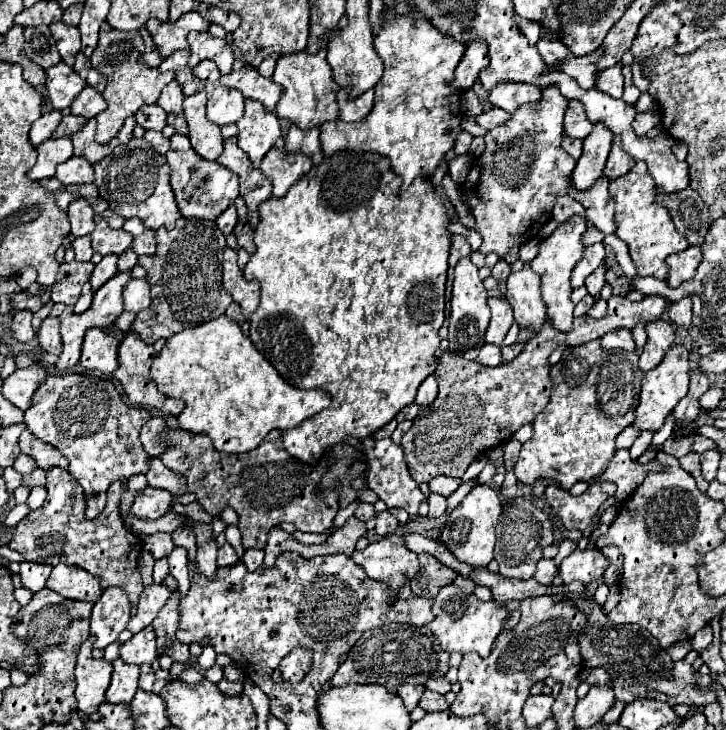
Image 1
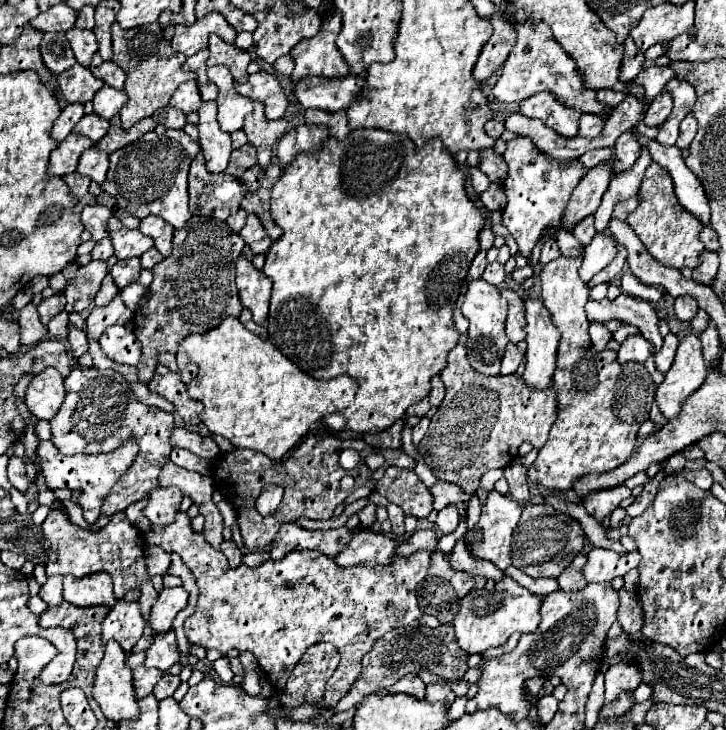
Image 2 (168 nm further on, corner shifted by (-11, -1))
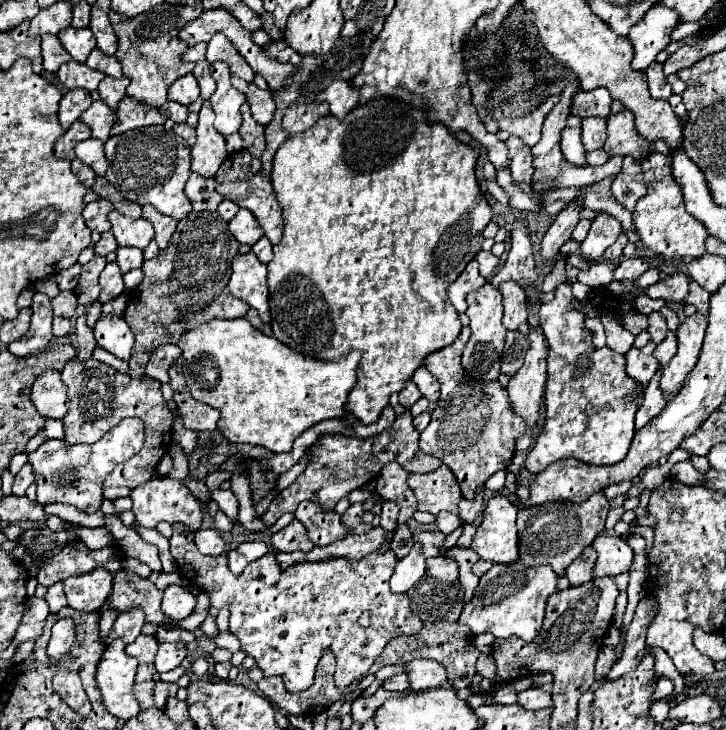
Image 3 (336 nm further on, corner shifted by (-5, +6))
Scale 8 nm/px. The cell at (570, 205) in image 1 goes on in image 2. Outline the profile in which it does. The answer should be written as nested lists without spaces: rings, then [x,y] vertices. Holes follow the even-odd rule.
[[[587,217],[587,219],[583,219],[583,223],[577,223],[577,227],[575,227],[575,231],[573,231],[573,235],[583,243],[583,245],[589,245],[591,243],[591,239],[595,237],[595,227],[593,227],[593,217]]]

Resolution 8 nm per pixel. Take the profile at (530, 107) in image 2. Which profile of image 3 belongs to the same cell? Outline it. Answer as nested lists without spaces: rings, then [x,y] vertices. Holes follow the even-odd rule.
[[[569,114],[567,116],[567,126],[561,130],[561,152],[563,156],[575,164],[575,166],[585,166],[585,148],[581,144],[581,118]]]

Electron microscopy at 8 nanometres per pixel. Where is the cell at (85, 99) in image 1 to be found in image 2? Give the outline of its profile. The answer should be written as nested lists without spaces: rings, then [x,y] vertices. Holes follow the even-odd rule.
[[[103,85],[99,89],[99,95],[95,95],[93,99],[95,113],[103,119],[111,119],[113,115],[117,115],[125,103],[127,103],[127,95],[121,89],[109,85]]]

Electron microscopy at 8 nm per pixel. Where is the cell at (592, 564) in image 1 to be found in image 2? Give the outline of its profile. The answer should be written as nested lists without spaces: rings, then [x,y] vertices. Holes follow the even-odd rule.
[[[591,549],[587,555],[587,565],[583,567],[583,575],[589,583],[613,581],[615,577],[623,577],[627,571],[639,565],[639,553],[615,553],[609,549]]]

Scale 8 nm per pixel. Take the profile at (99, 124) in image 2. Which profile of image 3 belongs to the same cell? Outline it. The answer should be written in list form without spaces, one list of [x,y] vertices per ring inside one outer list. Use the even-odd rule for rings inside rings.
[[[95,100],[79,118],[81,122],[85,122],[89,128],[91,128],[91,136],[101,140],[101,142],[107,142],[109,138],[109,130],[115,122],[115,116],[113,116],[113,110],[101,102],[101,100]]]

